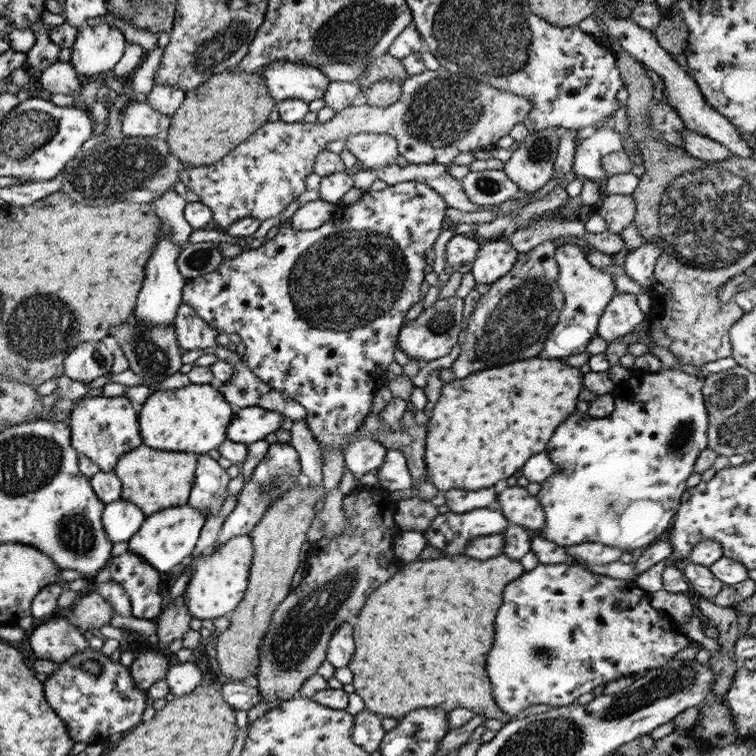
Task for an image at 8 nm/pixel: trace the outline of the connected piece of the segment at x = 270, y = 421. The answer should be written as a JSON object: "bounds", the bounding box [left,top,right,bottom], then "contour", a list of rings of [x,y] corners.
{"bounds":[226,406,289,445],"contour":[[[256,406],[246,407],[236,409],[232,422],[226,428],[226,435],[230,440],[249,445],[286,427],[287,423],[289,423],[288,418],[278,412]]]}

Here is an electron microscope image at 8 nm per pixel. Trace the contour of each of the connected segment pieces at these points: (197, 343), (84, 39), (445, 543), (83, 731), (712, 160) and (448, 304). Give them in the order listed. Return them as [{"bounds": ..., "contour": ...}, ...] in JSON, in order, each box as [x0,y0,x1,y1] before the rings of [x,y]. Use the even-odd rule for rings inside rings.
[{"bounds":[174,302,218,351],"contour":[[[183,302],[178,306],[174,326],[182,351],[216,346],[218,331],[194,312],[188,303]]]},{"bounds":[70,20,126,78],"contour":[[[106,20],[94,27],[82,25],[71,46],[70,63],[82,78],[111,74],[126,50],[126,36]]]},{"bounds":[422,507,509,555],"contour":[[[486,507],[464,514],[440,513],[422,533],[428,546],[444,550],[444,554],[465,555],[468,542],[503,533],[509,524],[499,508]]]},{"bounds":[43,648,149,744],"contour":[[[86,648],[69,660],[59,664],[59,668],[48,675],[43,683],[48,704],[52,710],[66,723],[70,737],[75,743],[103,744],[113,734],[124,734],[140,722],[146,706],[149,705],[147,689],[135,684],[131,671],[119,661],[114,662],[101,650]],[[86,660],[96,660],[103,667],[102,675],[93,678],[83,670]]]},{"bounds":[683,130,732,165],"contour":[[[687,130],[683,133],[683,138],[685,138],[687,154],[696,161],[700,160],[708,165],[723,165],[724,161],[732,156],[732,153],[721,143],[693,131]]]},{"bounds":[398,294,464,362],"contour":[[[456,294],[444,299],[438,299],[426,310],[422,311],[418,317],[402,324],[398,332],[398,347],[410,357],[418,357],[426,362],[442,358],[458,342],[458,334],[463,330],[464,325],[464,299]]]}]

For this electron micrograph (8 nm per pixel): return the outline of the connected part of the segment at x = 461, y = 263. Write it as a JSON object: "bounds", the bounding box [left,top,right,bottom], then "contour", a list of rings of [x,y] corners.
{"bounds":[446,234,481,273],"contour":[[[455,234],[446,245],[446,260],[456,272],[470,273],[476,262],[481,241],[469,234]]]}

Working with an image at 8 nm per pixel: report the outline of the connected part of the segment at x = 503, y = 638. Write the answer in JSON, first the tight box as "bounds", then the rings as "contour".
{"bounds":[486,563,689,718],"contour":[[[539,563],[532,571],[522,573],[522,576],[509,582],[506,590],[504,590],[504,604],[500,606],[498,616],[496,616],[496,642],[494,642],[494,648],[488,654],[488,666],[486,668],[488,668],[487,674],[490,678],[492,695],[494,695],[496,705],[512,718],[520,716],[521,712],[532,704],[566,706],[577,702],[579,696],[591,692],[596,686],[606,686],[614,680],[634,676],[646,669],[652,670],[667,664],[677,652],[689,647],[689,643],[687,636],[674,622],[658,612],[656,608],[652,608],[651,600],[651,594],[639,588],[634,580],[599,575],[590,571],[590,569],[586,569],[584,565]]]}

